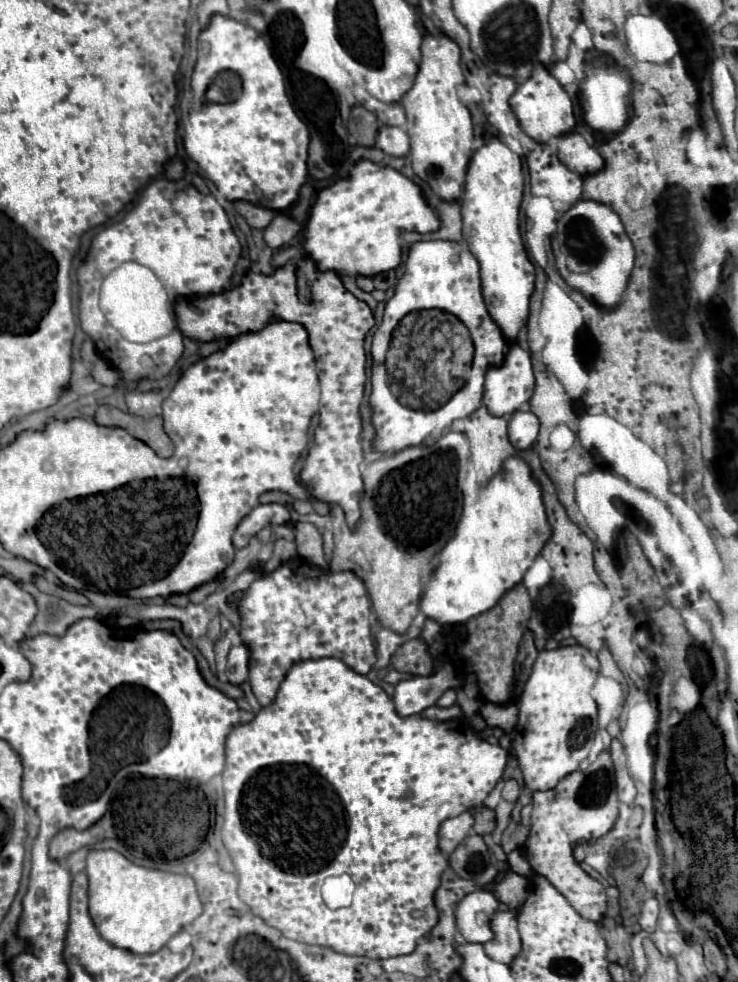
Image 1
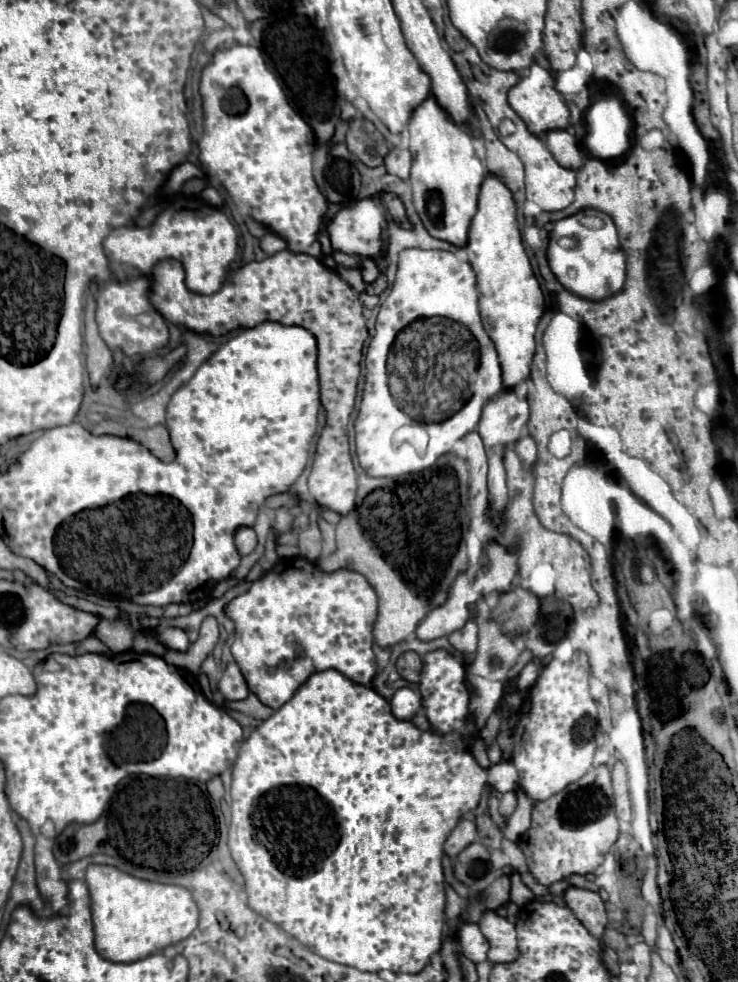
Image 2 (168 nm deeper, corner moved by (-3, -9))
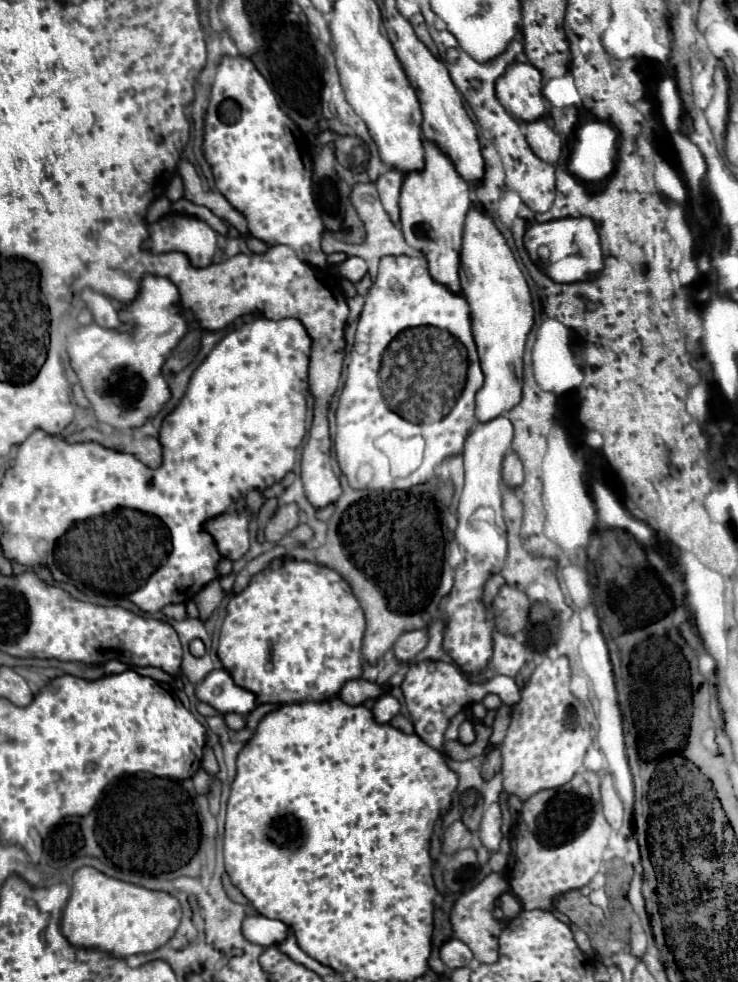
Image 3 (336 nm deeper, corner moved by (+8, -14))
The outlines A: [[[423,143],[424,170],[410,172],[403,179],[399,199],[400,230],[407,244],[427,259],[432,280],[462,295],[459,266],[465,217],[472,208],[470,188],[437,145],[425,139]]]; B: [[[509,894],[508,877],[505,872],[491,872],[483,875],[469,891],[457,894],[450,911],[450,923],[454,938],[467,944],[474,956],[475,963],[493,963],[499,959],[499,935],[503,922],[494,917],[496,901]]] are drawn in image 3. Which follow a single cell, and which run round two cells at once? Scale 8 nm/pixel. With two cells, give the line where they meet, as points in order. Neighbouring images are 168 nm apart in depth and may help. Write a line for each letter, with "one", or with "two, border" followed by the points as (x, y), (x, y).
A: one
B: one

